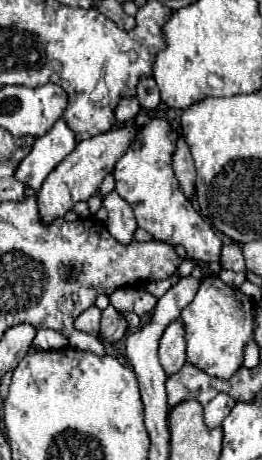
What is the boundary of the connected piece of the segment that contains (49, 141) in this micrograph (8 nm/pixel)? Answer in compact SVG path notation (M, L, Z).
M58 119L48 133L36 139L32 151L22 159L16 169L16 179L28 185L30 189L40 189L48 173L76 147L76 133L66 125L64 119Z

